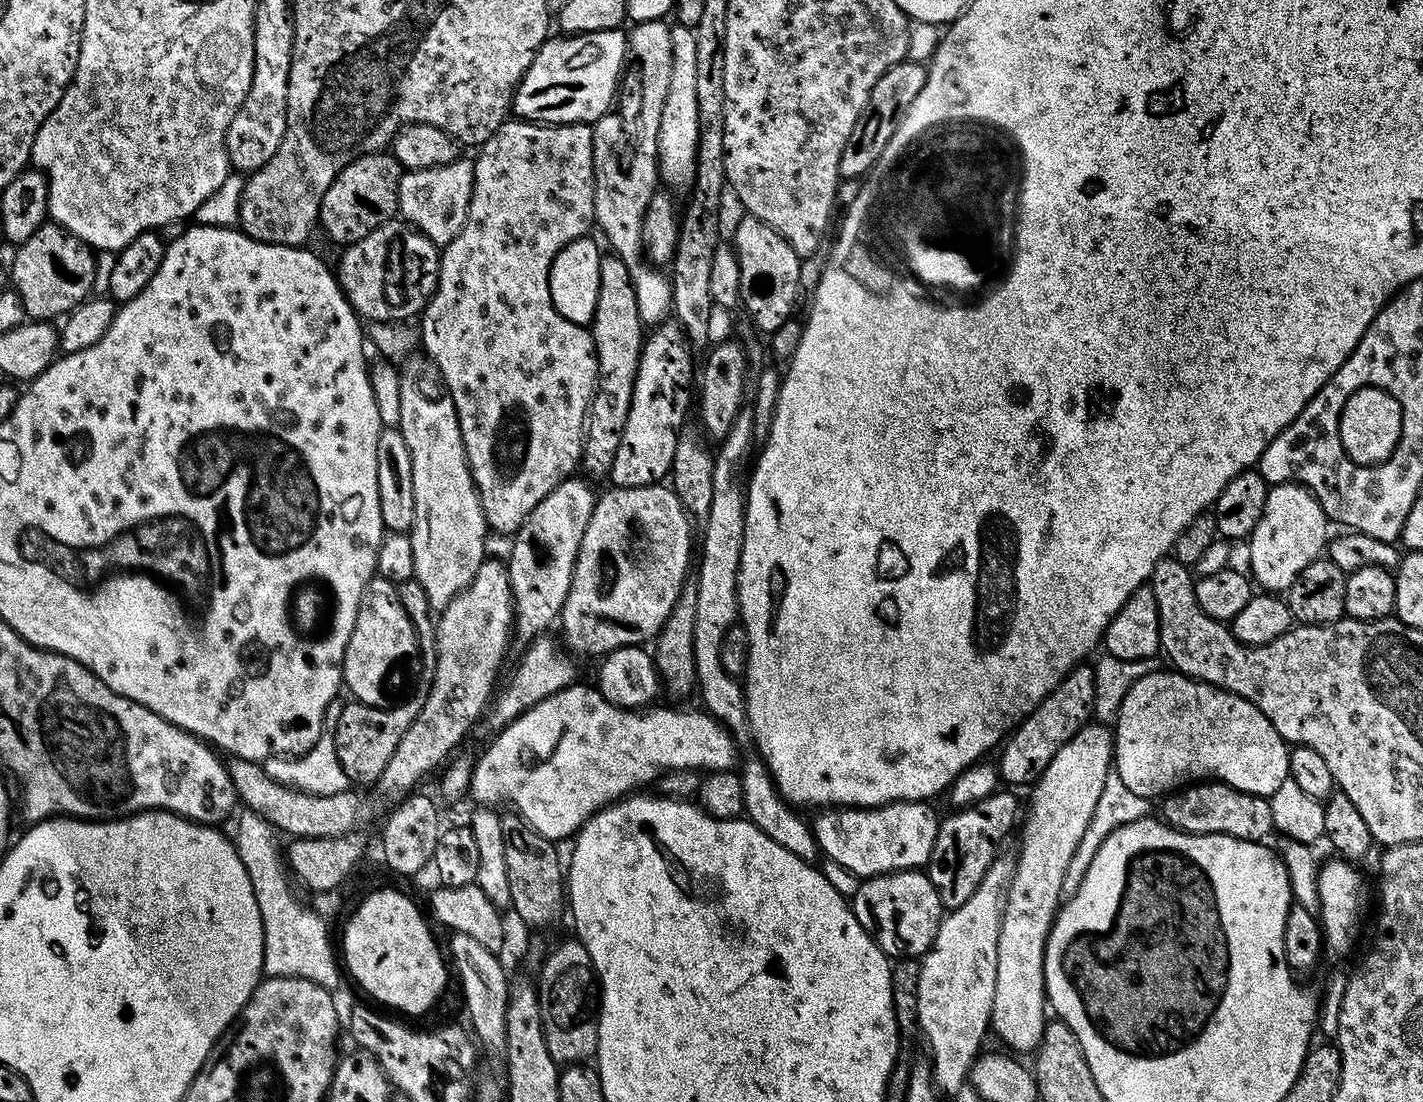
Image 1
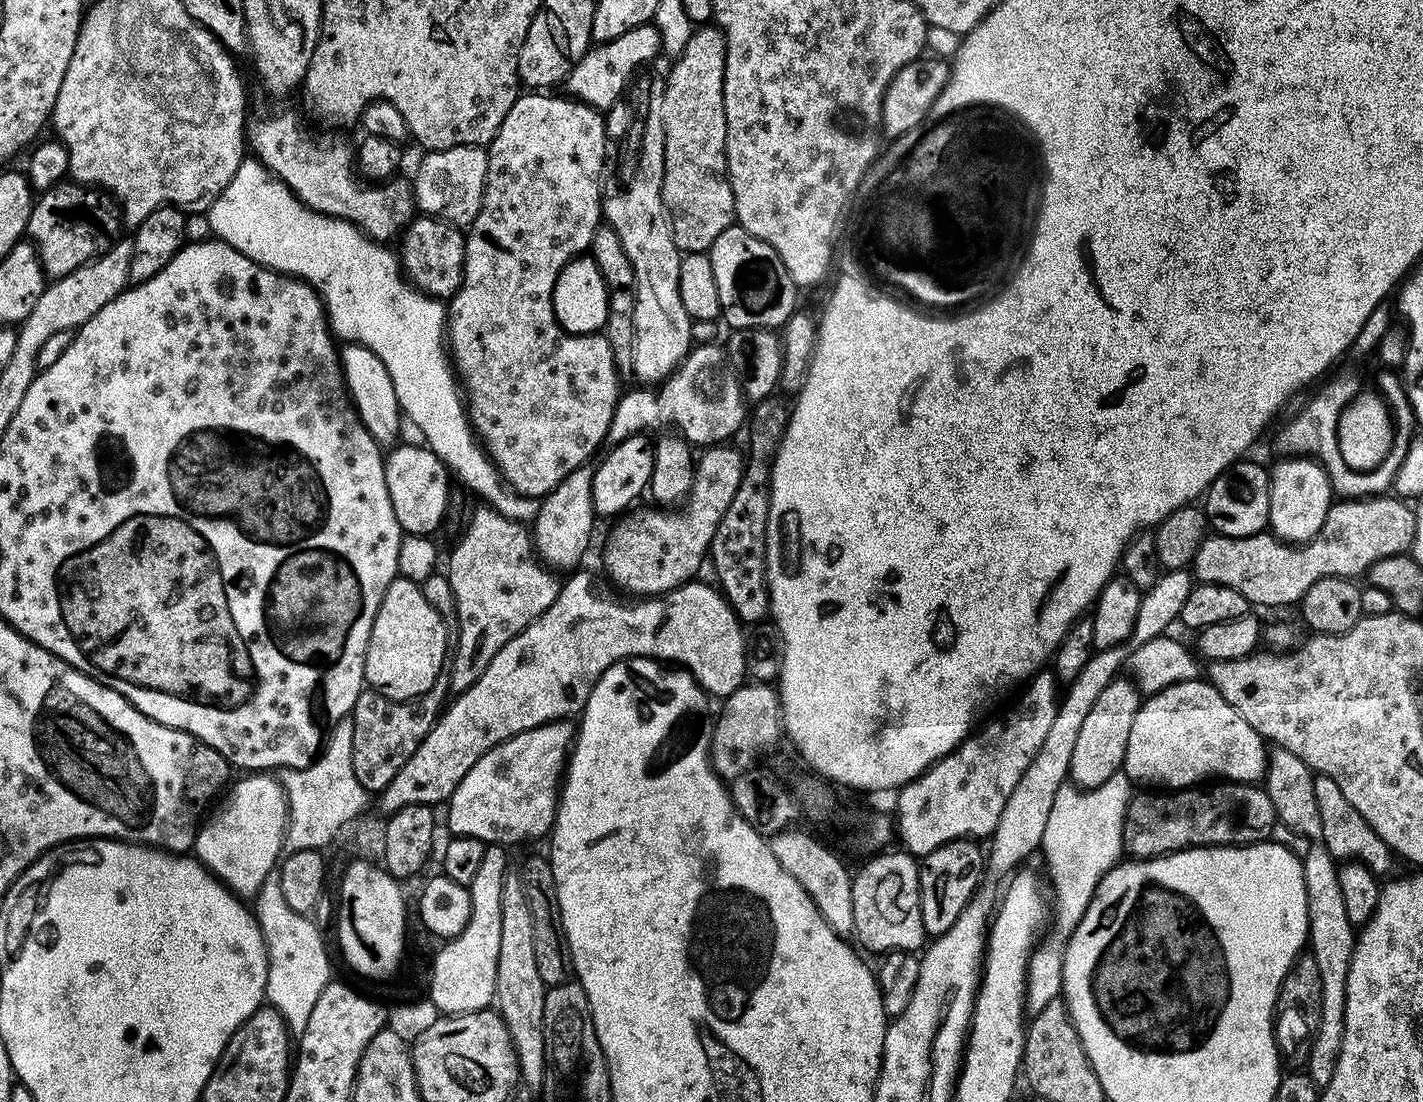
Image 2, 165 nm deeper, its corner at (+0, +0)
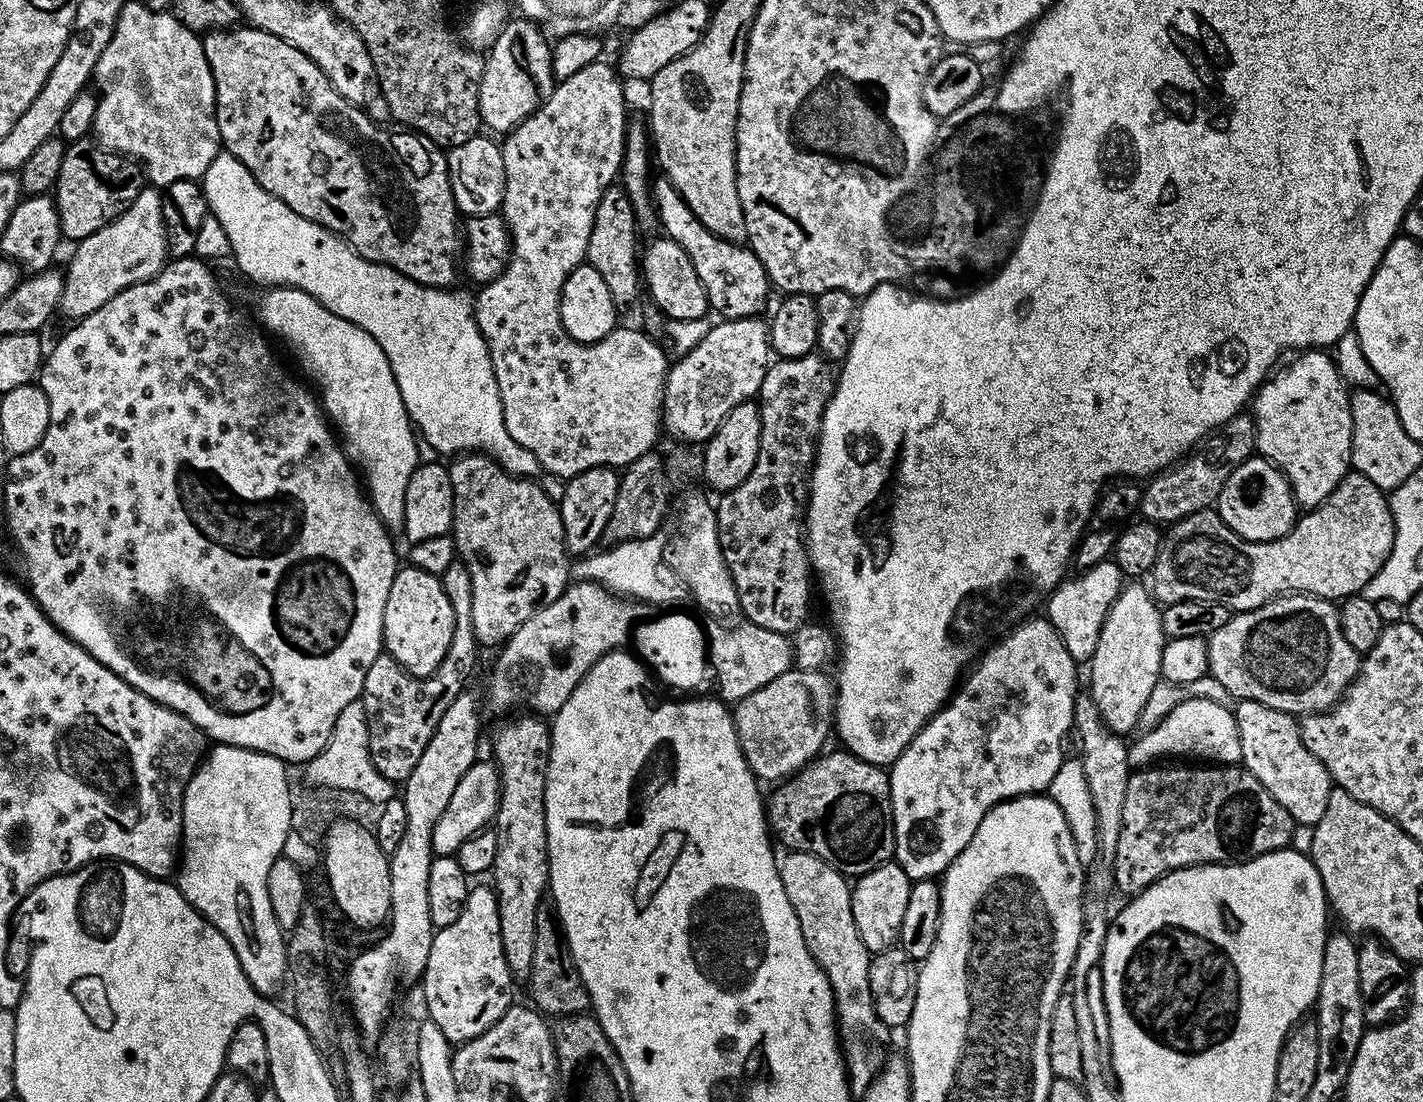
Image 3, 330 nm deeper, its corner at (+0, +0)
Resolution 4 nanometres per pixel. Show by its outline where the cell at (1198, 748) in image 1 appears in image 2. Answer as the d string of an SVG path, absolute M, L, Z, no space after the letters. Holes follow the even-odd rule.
M1197 678L1195 680L1182 681L1180 684L1170 685L1169 688L1149 695L1141 703L1138 714L1134 714L1134 726L1130 726L1130 738L1126 742L1126 754L1124 755L1122 771L1132 782L1135 782L1137 785L1138 783L1144 784L1140 786L1147 786L1152 790L1190 788L1203 785L1213 778L1238 784L1256 784L1263 781L1264 773L1268 770L1268 754L1269 749L1266 747L1266 741L1263 736L1258 734L1258 730L1254 730L1254 726L1250 726L1250 722L1246 722L1246 718L1242 718L1242 714L1238 714L1238 710L1234 710L1234 706L1230 706L1230 702L1226 702L1226 698L1222 698L1222 694L1218 694L1216 688L1213 688L1211 684L1205 682L1203 679Z

